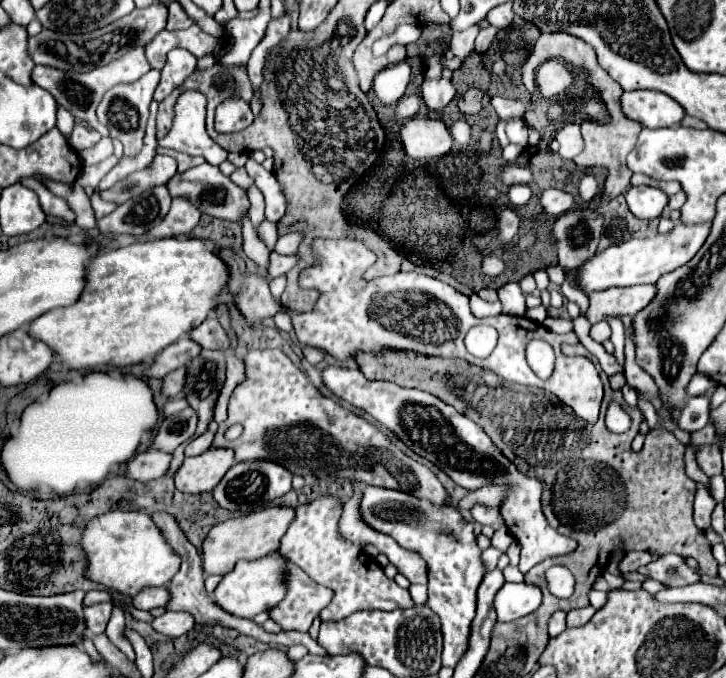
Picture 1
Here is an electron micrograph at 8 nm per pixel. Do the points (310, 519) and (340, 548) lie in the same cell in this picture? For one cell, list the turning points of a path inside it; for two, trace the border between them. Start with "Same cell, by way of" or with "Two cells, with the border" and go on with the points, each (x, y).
Same cell, by way of (324, 541)

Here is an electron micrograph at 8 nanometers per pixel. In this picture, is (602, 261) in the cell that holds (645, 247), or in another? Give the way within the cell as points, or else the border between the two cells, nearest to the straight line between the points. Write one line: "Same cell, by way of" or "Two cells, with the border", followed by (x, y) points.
Same cell, by way of (623, 251)

